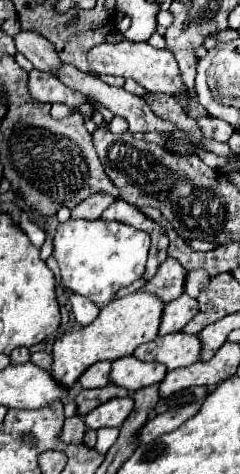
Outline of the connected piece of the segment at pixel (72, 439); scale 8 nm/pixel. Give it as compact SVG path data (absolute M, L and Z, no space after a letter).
M80 416L66 418L64 426L62 426L62 442L66 442L66 444L80 444L84 432L86 432L86 426L84 426L84 420Z

